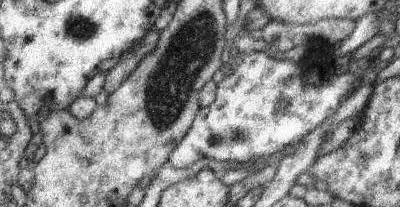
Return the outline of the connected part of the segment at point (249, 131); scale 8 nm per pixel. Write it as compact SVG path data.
M256 50L242 55L234 72L225 75L218 84L215 103L199 110L193 127L189 129L183 141L173 149L166 163L175 169L187 169L193 167L203 157L208 157L249 166L257 157L266 158L289 145L294 147L311 131L315 131L319 125L323 125L337 113L341 101L354 91L361 76L358 71L355 74L349 72L342 75L334 74L325 84L315 86L306 83L304 72L301 64L292 60L278 60L271 55L268 56L266 52Z

